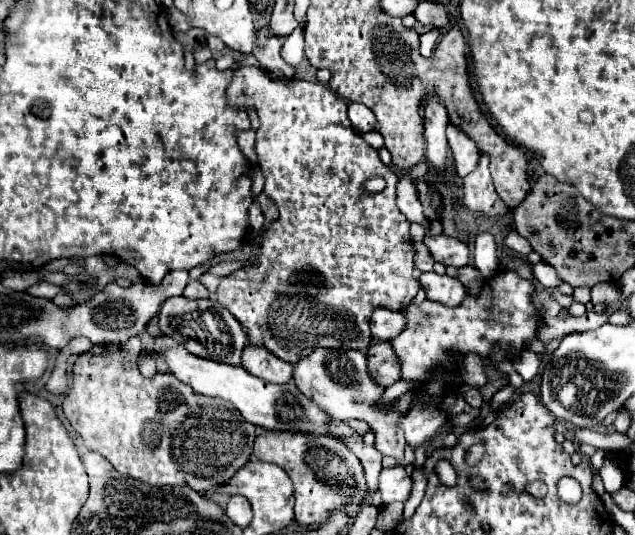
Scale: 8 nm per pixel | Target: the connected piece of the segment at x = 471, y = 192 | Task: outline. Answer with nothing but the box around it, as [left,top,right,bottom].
[464,156,508,216]

